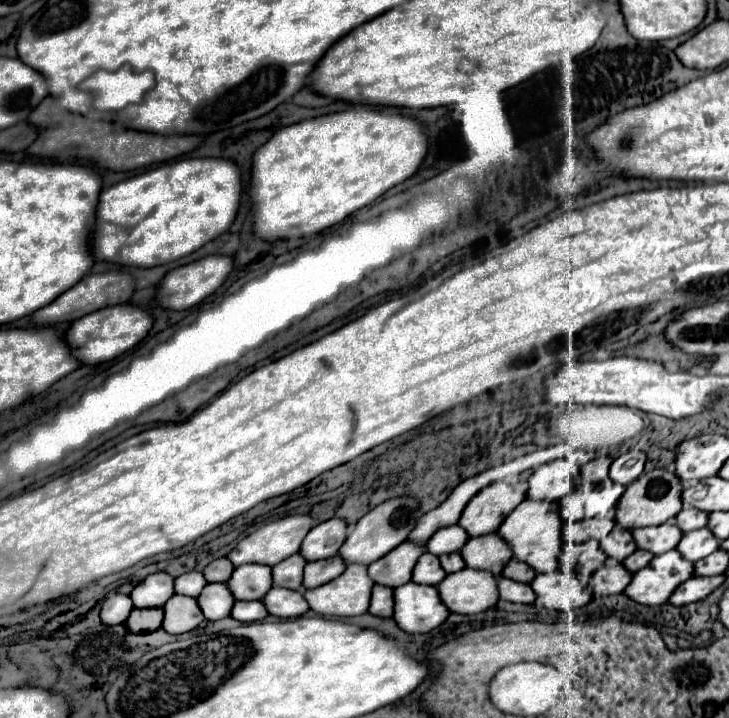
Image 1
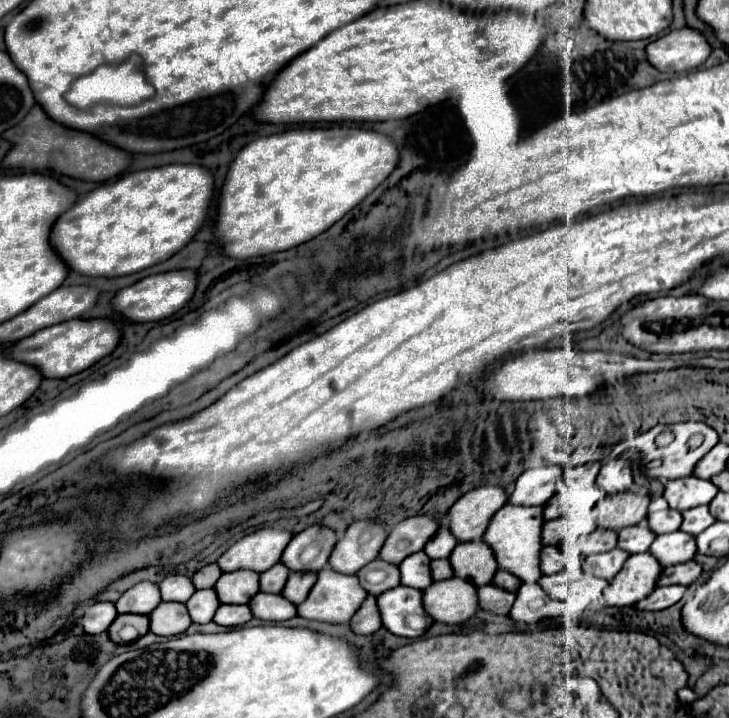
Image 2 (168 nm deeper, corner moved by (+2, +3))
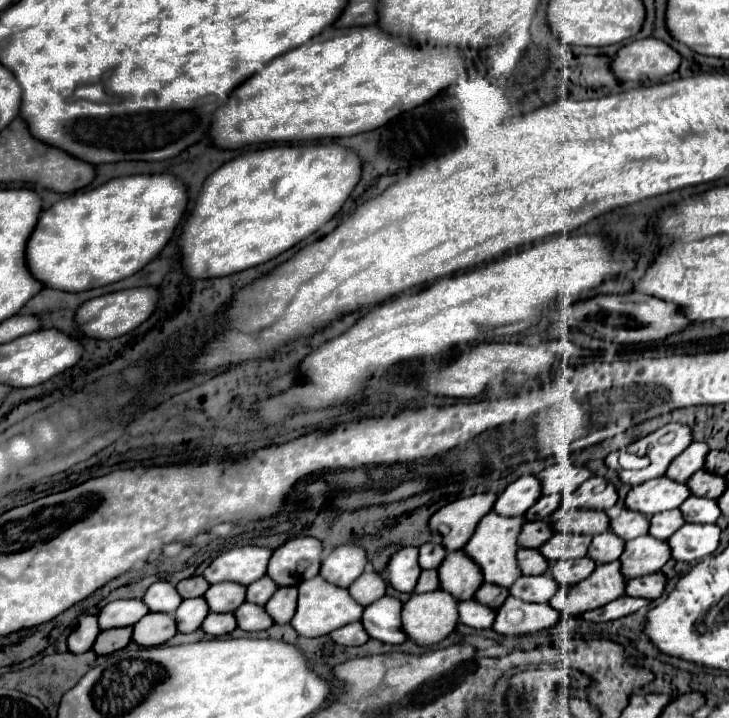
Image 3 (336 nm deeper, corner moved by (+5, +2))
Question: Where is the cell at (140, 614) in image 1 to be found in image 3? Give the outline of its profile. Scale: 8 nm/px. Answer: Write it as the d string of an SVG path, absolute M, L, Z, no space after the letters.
M130 626L102 630L100 636L96 638L92 650L96 650L96 654L112 654L112 652L128 646L130 640L132 640L132 628Z

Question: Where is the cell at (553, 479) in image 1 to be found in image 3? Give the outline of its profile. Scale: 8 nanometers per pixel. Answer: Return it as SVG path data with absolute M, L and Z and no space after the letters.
M520 476L516 482L512 482L496 500L494 512L502 516L514 516L514 514L526 514L526 510L542 496L542 484L536 476Z

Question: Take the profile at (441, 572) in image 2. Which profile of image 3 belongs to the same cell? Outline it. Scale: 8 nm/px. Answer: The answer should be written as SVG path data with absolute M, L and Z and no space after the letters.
M422 570L416 592L430 592L430 590L438 590L438 588L440 588L438 572L436 570Z

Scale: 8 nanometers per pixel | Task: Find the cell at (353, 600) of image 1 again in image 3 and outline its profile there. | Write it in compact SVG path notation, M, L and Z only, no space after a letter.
M316 576L316 578L310 578L302 584L298 584L298 592L300 592L298 594L298 608L292 618L292 626L302 636L308 636L308 638L324 636L324 634L330 634L332 630L338 630L338 628L362 618L364 608L348 594L348 590L340 588L336 584L330 584L322 576Z

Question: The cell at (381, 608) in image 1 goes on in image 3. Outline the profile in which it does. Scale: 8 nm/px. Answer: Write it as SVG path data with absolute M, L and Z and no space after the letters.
M352 622L348 626L342 626L338 630L334 630L330 636L336 644L342 644L342 646L360 646L364 642L370 640L370 636L366 636L368 632L364 630L362 622Z

